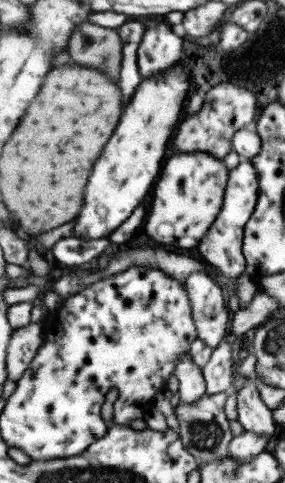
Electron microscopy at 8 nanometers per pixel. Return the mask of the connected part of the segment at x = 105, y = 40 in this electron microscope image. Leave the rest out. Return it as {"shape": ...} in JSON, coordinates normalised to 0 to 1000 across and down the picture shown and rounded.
{"shape":[[[295,46],[242,81],[242,110],[260,128],[312,141],[368,145],[421,161],[432,128],[432,81],[407,58],[368,58]]]}

